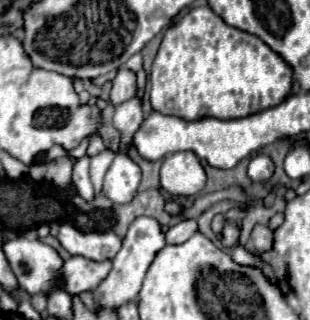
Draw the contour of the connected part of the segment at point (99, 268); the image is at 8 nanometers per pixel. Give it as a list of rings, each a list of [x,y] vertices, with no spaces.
[[[70,257],[64,263],[64,289],[72,295],[84,293],[88,289],[96,289],[98,283],[102,283],[112,269],[112,261],[88,261],[86,257]]]

